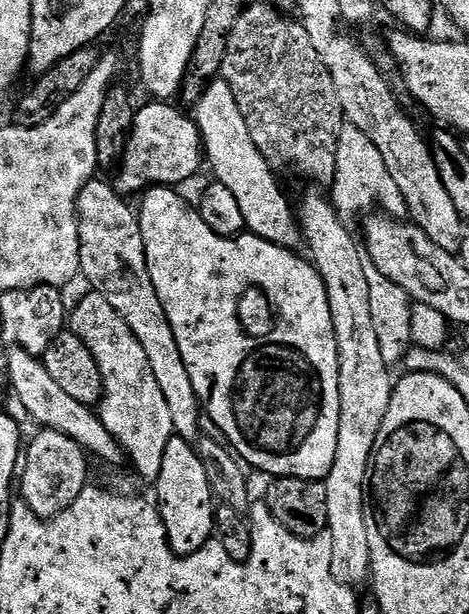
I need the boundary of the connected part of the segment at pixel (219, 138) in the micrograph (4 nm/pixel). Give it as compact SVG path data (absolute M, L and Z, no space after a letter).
M215 79L208 84L207 90L193 106L193 120L199 127L199 136L203 138L206 164L211 164L215 172L214 180L225 183L225 187L229 187L229 192L237 199L245 215L247 229L277 247L298 250L301 230L296 210L293 203L291 207L290 199L283 194L275 178L278 177L276 170L271 168L265 155L261 155L257 143L253 143L253 135L249 135L245 115L241 115L241 107L237 107L237 99L233 99L229 83Z

